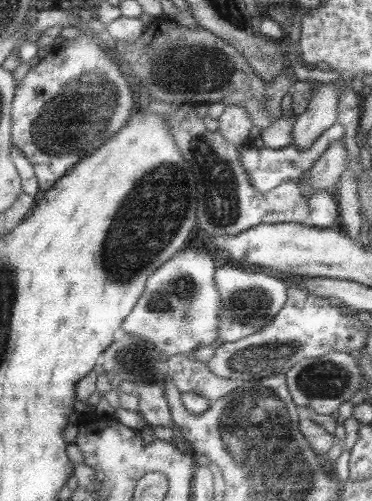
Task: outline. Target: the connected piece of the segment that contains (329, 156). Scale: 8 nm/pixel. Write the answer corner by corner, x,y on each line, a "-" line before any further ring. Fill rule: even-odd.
341,139
332,141
303,175
300,194
307,200
314,191
334,191
345,169
347,153

